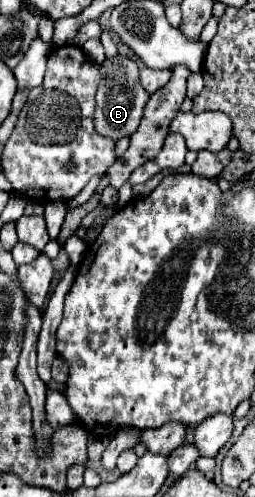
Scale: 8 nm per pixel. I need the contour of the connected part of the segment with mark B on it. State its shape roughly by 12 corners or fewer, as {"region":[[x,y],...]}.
{"region":[[134,57],[100,65],[96,131],[134,135],[150,95]]}

